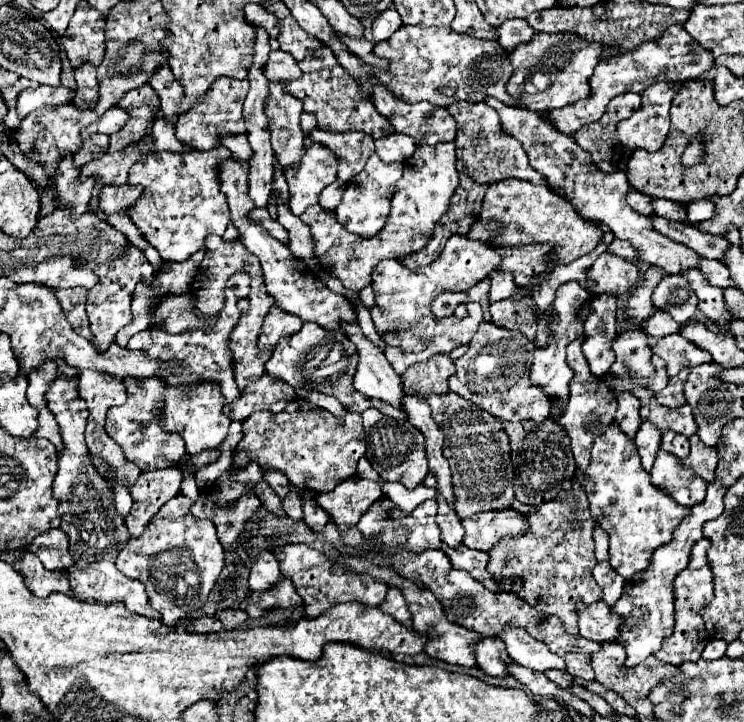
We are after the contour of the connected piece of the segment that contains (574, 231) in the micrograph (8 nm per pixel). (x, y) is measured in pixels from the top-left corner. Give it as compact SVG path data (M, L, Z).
M508 178L504 182L494 182L490 184L486 196L484 196L484 202L482 202L482 214L480 214L480 220L482 222L502 222L504 224L504 230L496 236L496 240L492 242L492 246L512 246L512 248L518 248L518 246L526 246L526 244L552 244L552 256L550 256L550 264L556 266L556 264L570 264L572 260L588 254L590 250L596 248L596 244L602 240L602 230L600 226L594 226L594 224L588 224L584 222L576 212L574 212L574 206L560 198L556 192L548 190L546 186L534 186L530 182L516 182L516 178Z

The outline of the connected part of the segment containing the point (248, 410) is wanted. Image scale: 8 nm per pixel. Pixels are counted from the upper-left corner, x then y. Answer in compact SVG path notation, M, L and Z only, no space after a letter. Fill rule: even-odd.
M264 374L260 380L252 382L252 386L248 386L248 390L236 398L236 402L226 404L222 410L232 422L244 422L254 412L280 412L292 400L296 400L296 392L288 384L272 382L272 378Z

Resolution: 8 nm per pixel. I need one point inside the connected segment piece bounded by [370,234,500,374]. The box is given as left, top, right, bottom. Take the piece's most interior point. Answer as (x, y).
(401, 314)

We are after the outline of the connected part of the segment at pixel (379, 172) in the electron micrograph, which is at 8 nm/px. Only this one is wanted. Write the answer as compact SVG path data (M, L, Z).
M376 154L370 156L370 160L366 162L366 168L356 174L352 178L352 182L346 184L344 188L344 196L342 196L342 202L338 204L338 208L334 210L336 212L336 218L338 222L352 234L360 234L364 238L372 238L376 236L386 220L388 220L388 214L390 214L390 200L394 196L394 190L396 190L396 182L402 178L402 164L396 162L396 164L384 164L380 162L380 158Z

